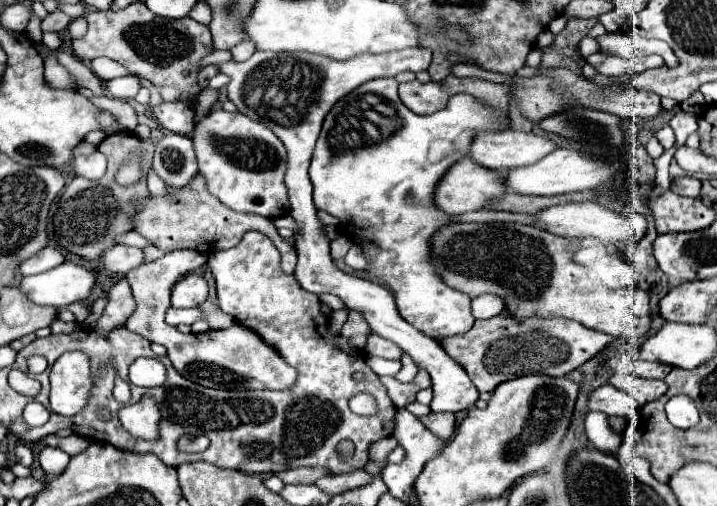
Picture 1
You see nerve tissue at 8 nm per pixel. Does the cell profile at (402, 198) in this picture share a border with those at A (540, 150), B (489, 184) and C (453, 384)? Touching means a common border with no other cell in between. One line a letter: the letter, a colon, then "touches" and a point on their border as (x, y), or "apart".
A: touches (485, 132)
B: touches (438, 184)
C: touches (402, 316)

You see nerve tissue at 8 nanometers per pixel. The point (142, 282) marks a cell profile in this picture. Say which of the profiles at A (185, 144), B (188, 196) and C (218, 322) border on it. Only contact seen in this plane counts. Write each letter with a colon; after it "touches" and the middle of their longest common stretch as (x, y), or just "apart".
A: apart
B: touches (189, 248)
C: touches (222, 328)

